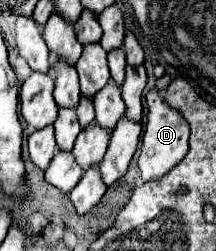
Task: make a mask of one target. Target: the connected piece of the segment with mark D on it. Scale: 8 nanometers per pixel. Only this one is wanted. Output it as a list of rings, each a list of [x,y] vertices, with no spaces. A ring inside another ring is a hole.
[[[158,89],[148,91],[146,103],[148,103],[148,123],[146,123],[146,131],[144,131],[144,139],[142,139],[142,153],[140,153],[138,165],[140,165],[142,179],[150,181],[150,179],[156,179],[156,177],[168,173],[168,169],[172,169],[176,163],[180,163],[184,159],[184,155],[188,153],[190,127],[188,127],[188,121],[184,119],[184,115],[178,109],[170,107]]]

